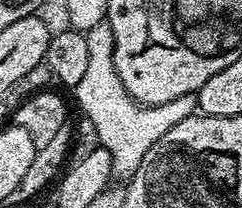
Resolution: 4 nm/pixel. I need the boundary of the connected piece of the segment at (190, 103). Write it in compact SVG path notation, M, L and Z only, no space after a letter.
M108 21L95 24L84 31L87 40L87 69L83 72L83 80L75 87L77 106L80 113L91 124L95 124L95 132L99 146L106 149L111 156L113 174L121 180L128 179L139 168L143 160L145 146L157 143L159 136L167 136L179 120L193 117L197 110L197 99L194 95L179 96L175 100L167 100L167 104L145 106L137 102L123 88L123 80L119 80L119 72L115 72L113 59L113 33Z

